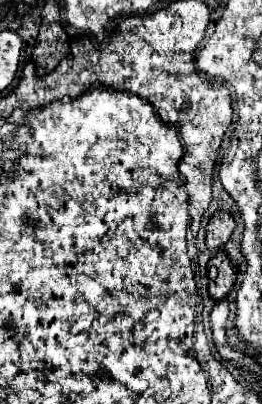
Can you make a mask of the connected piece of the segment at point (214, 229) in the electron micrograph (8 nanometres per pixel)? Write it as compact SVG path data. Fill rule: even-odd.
M215 212L207 224L207 238L205 238L205 244L209 250L219 250L231 236L235 228L235 220L229 212Z

